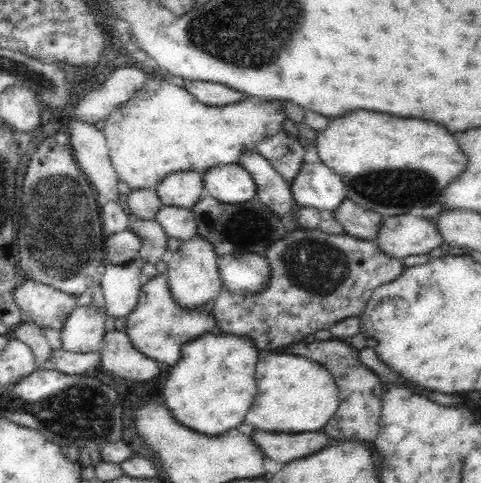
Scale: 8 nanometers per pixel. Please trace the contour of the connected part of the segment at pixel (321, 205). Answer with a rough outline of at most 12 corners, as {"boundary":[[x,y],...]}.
{"boundary":[[322,161],[303,163],[293,199],[332,213],[347,198]]}

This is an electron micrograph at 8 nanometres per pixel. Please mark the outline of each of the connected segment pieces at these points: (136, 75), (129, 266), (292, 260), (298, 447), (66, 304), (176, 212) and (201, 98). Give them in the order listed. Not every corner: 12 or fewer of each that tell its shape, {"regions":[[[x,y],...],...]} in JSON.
{"regions":[[[117,68],[79,93],[74,117],[92,125],[133,98],[151,73]],[[142,257],[103,263],[108,317],[128,317],[138,304]],[[291,227],[268,288],[223,287],[221,332],[276,350],[362,315],[403,259]],[[316,432],[250,434],[270,460],[288,464],[328,447]],[[40,281],[14,290],[24,319],[60,330],[76,295]],[[162,205],[155,219],[168,238],[197,235],[189,208]],[[185,80],[183,87],[208,106],[247,100],[244,92],[220,83]]]}

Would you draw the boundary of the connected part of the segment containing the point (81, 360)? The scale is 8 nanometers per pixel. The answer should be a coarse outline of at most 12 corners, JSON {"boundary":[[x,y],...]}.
{"boundary":[[52,351],[48,369],[79,375],[100,365],[100,351]]}

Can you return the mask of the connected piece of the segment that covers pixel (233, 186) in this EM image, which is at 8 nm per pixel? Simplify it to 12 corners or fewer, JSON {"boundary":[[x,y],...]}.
{"boundary":[[238,162],[204,173],[204,190],[223,203],[256,197]]}

